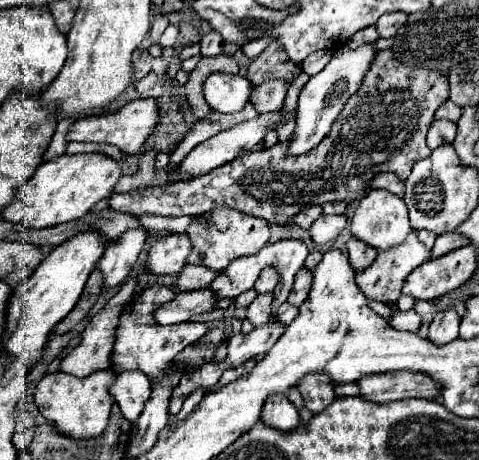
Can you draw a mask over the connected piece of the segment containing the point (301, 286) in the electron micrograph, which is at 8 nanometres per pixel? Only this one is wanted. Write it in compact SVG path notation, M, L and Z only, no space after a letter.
M301 268L301 270L295 274L295 284L293 284L293 290L291 290L289 298L287 298L289 304L301 306L301 304L307 300L307 292L309 292L309 288L311 288L311 278L313 278L313 274L311 274L311 270L307 270L307 268Z

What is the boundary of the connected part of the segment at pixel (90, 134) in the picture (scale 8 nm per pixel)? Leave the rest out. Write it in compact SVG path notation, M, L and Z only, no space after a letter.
M137 98L129 104L125 104L117 112L107 112L101 116L89 116L85 120L75 120L67 132L67 142L69 140L73 140L73 142L105 142L105 144L117 146L119 150L123 150L127 154L139 154L141 148L145 146L147 138L157 130L159 116L161 116L161 108L155 98Z

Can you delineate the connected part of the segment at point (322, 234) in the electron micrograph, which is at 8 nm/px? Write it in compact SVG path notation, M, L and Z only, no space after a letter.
M323 214L323 216L319 216L319 218L313 222L309 234L311 234L313 242L317 242L317 244L327 244L327 242L331 242L333 238L337 238L345 226L347 226L347 216L343 216L343 214L325 216L325 214Z

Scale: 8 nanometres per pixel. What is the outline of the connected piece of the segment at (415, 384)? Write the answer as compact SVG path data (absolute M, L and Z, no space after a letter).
M401 370L387 374L369 374L361 376L355 384L359 388L359 398L373 404L385 404L407 398L437 398L437 386L423 372Z

